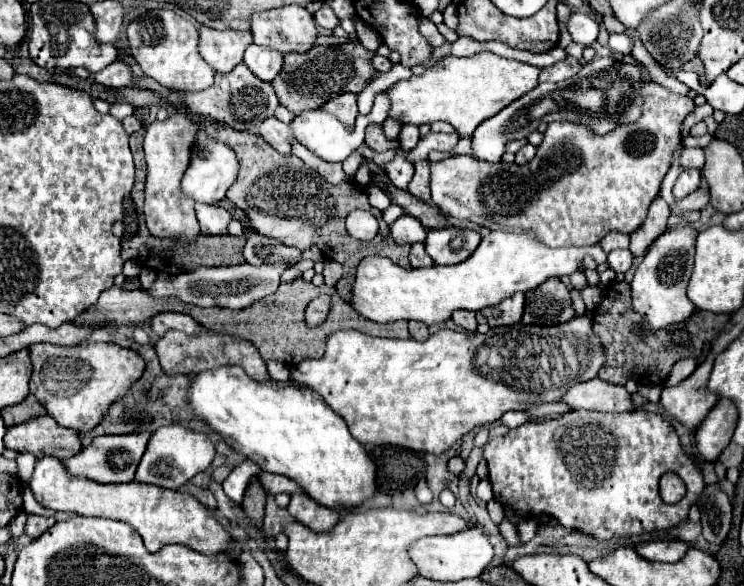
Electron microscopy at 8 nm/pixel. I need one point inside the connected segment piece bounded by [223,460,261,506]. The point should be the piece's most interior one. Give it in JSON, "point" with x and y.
{"point":[235,484]}

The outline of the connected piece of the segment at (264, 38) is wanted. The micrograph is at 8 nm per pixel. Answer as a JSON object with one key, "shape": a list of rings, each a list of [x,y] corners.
{"shape":[[[283,6],[257,12],[251,20],[253,40],[283,54],[309,52],[317,38],[313,16],[303,6]]]}

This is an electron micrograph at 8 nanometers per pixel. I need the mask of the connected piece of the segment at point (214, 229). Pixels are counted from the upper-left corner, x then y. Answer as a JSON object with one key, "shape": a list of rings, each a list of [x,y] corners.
{"shape":[[[195,204],[195,212],[201,224],[201,234],[211,234],[211,236],[223,234],[229,222],[233,220],[225,208],[215,204]]]}

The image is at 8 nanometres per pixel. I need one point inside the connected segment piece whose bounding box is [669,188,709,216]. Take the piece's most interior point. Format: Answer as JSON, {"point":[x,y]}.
{"point":[699,199]}

